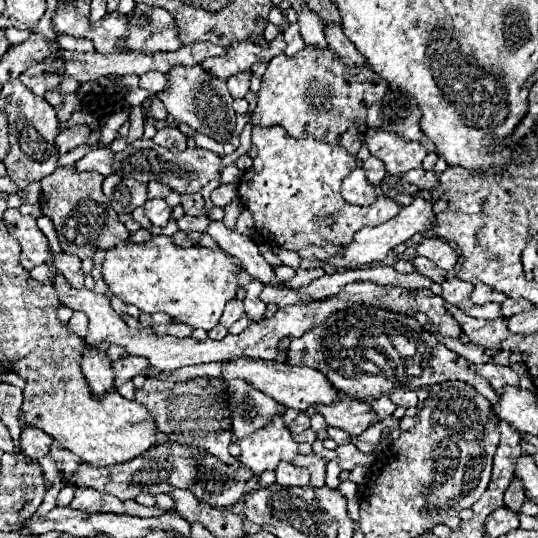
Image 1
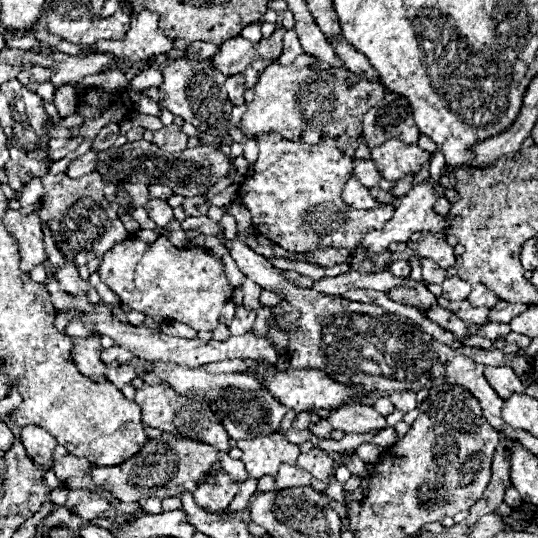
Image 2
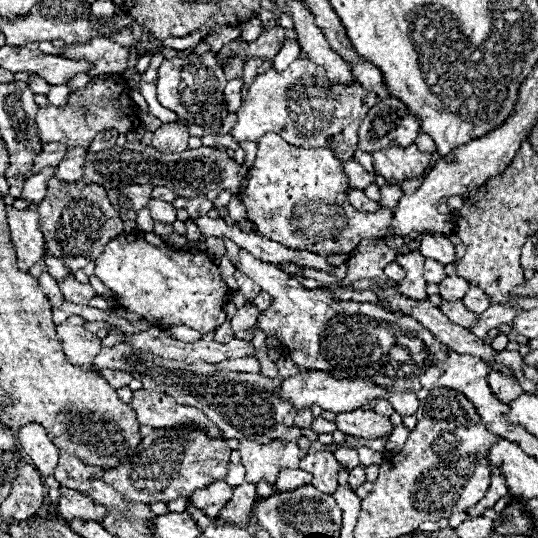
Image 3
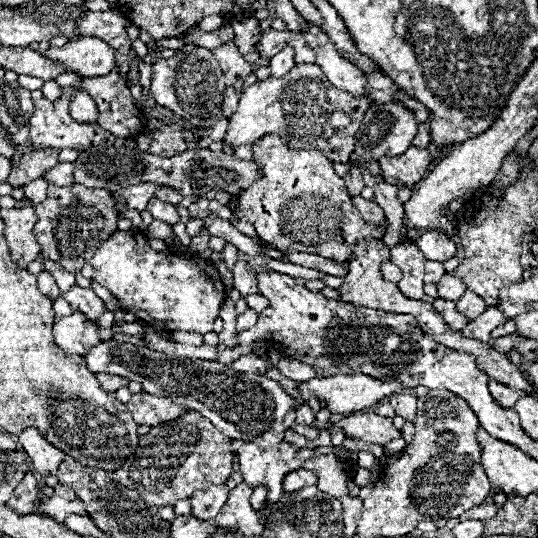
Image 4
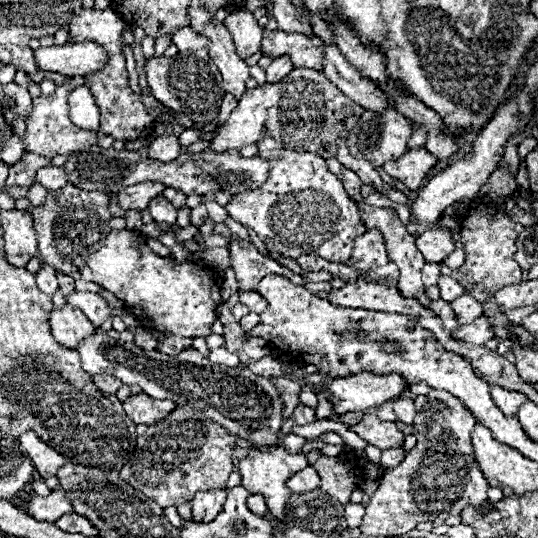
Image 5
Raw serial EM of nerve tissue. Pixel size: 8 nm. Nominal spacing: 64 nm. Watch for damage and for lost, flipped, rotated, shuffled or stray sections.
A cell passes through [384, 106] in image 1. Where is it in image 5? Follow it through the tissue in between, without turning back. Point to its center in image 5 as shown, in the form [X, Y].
[381, 136]

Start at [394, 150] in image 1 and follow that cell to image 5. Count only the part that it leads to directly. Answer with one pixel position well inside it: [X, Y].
[412, 168]

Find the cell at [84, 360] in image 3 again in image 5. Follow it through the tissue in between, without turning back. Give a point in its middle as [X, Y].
[70, 326]

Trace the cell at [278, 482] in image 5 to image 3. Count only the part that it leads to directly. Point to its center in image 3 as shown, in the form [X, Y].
[263, 462]

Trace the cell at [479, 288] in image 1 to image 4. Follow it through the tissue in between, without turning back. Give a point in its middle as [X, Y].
[471, 305]

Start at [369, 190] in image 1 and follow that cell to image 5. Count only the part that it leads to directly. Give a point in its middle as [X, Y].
[401, 246]

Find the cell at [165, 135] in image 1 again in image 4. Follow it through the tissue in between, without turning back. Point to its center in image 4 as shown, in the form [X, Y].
[170, 140]

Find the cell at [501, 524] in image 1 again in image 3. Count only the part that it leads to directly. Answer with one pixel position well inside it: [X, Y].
[472, 529]

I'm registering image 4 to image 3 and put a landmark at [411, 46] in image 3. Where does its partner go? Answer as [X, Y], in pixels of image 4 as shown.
[411, 46]

